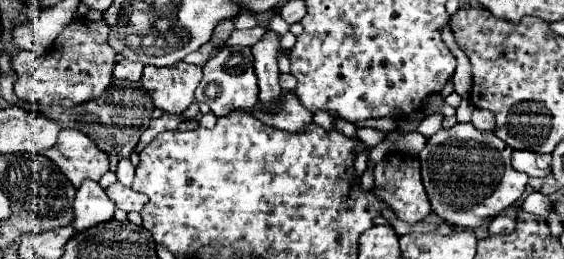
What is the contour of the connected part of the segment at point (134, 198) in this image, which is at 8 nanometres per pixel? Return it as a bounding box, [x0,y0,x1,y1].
[107,183,147,213]

